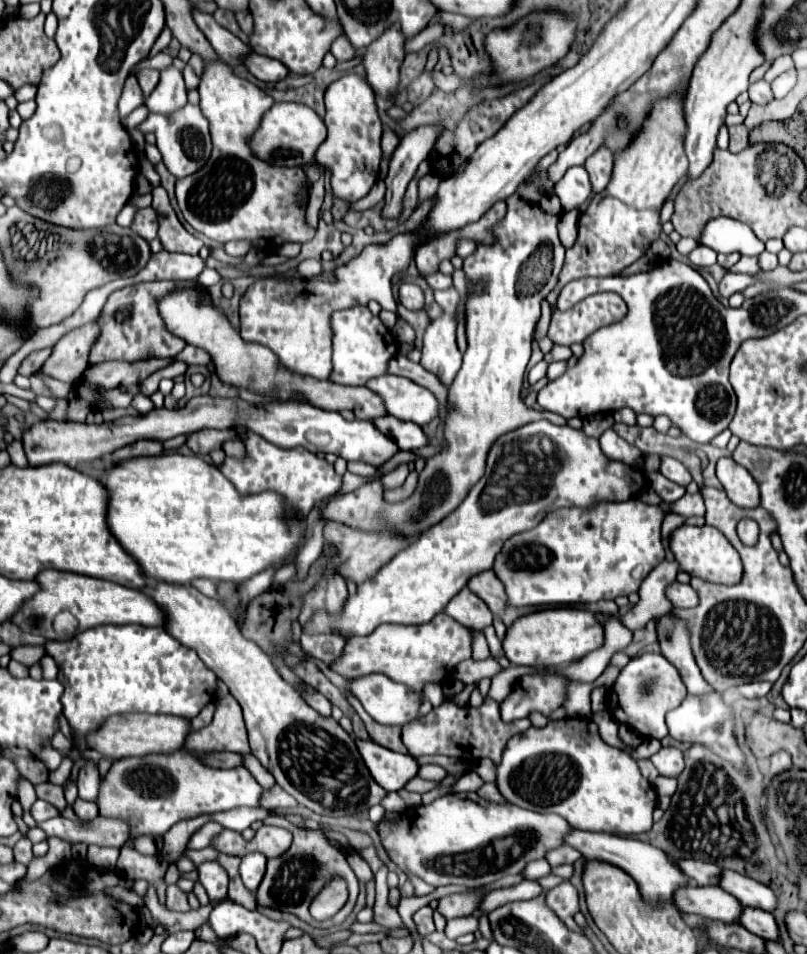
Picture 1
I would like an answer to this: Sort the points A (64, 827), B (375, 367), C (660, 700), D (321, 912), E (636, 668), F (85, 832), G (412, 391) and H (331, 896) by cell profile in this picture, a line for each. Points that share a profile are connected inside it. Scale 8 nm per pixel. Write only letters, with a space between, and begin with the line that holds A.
A F
B
C E
D H
G

